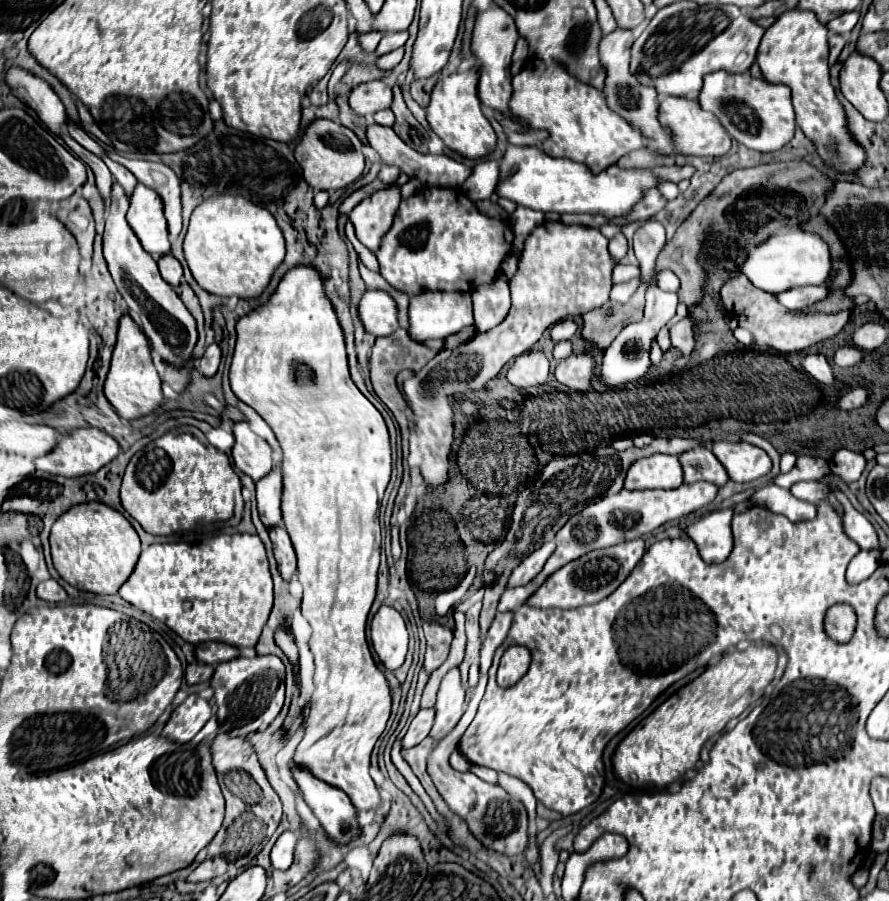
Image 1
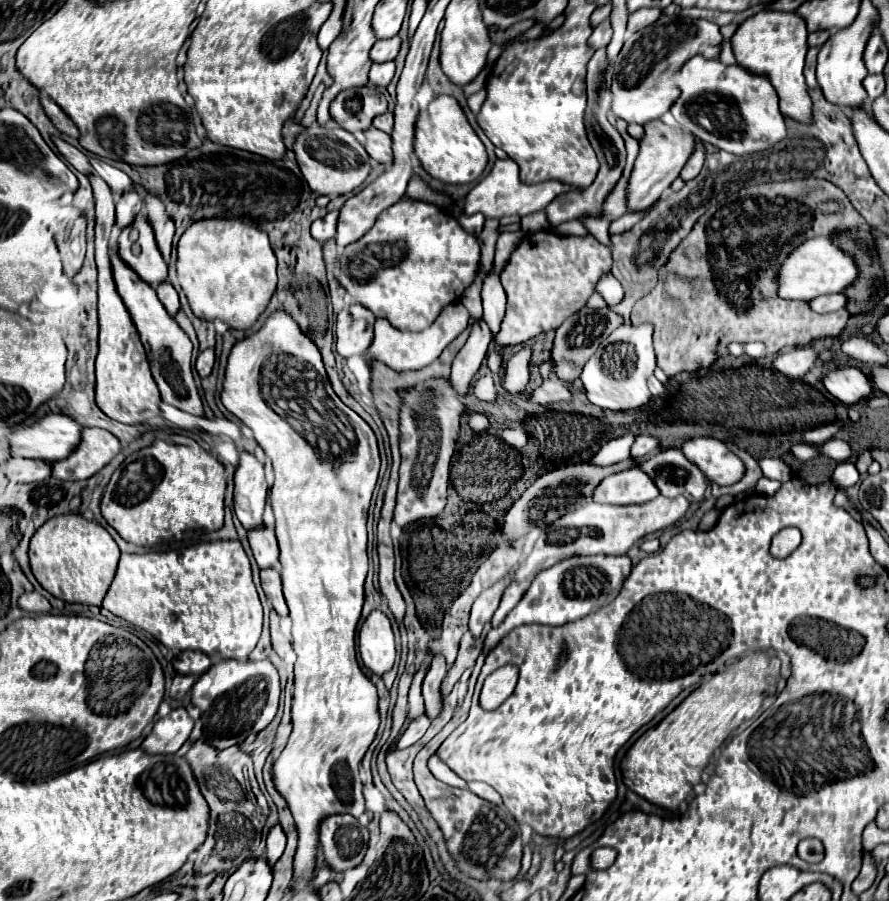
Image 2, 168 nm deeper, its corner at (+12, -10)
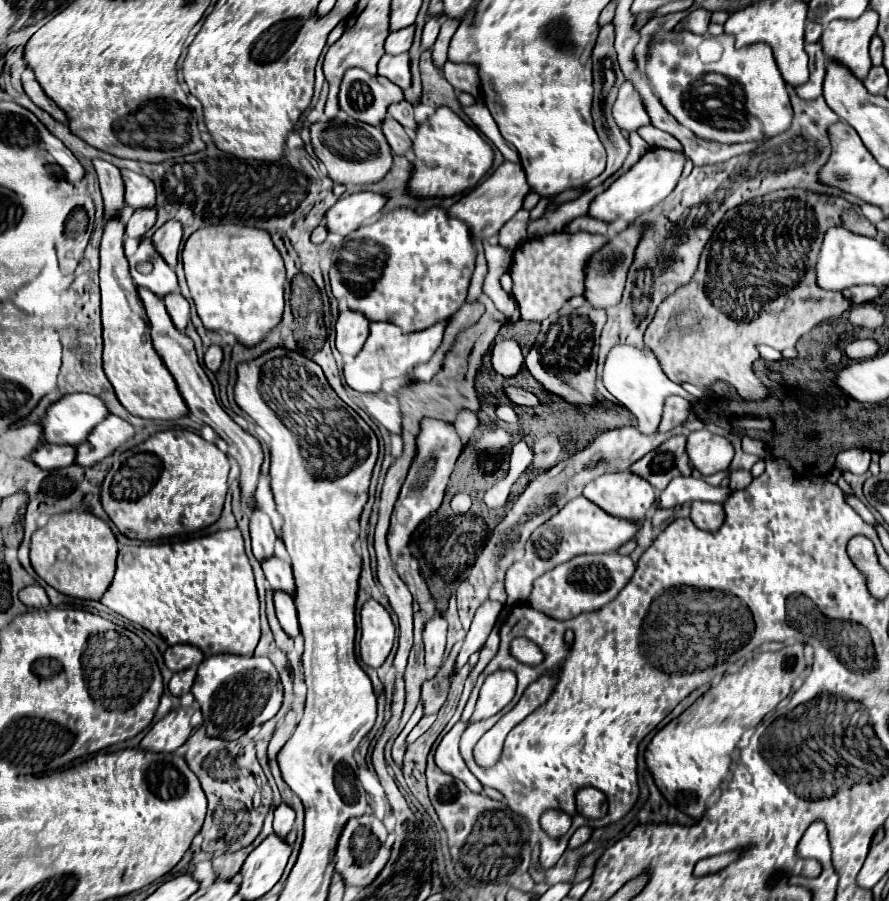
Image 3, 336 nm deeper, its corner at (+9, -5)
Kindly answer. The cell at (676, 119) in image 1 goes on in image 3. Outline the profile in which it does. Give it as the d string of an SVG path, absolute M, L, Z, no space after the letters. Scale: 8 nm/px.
M652 148L650 154L644 154L636 166L630 168L630 172L622 174L608 190L598 194L588 208L588 216L602 220L602 222L634 222L638 216L650 212L656 204L660 204L678 184L678 178L684 168L684 154L680 152L670 152L664 148Z

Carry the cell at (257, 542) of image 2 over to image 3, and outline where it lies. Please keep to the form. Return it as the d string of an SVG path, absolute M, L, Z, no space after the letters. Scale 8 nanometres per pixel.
M274 556L274 560L268 560L266 564L262 564L262 570L264 570L266 580L270 582L272 590L280 590L280 592L286 592L286 594L294 596L296 584L294 584L290 564L284 564L280 558Z

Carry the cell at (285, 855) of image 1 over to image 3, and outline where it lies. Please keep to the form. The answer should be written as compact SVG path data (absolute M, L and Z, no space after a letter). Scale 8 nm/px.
M282 802L282 804L274 810L274 832L276 832L278 836L286 836L286 834L292 830L292 826L294 826L294 818L296 818L294 810L292 810L288 804Z

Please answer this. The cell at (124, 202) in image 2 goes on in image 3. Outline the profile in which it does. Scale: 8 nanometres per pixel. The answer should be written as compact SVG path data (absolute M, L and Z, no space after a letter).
M144 208L136 210L132 218L126 224L126 236L128 238L140 238L144 236L152 226L156 224L156 208Z

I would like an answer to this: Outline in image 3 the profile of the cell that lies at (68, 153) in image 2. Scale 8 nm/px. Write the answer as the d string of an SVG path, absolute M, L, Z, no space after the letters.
M92 160L92 164L100 180L106 218L120 218L124 210L124 180L120 170L104 160Z

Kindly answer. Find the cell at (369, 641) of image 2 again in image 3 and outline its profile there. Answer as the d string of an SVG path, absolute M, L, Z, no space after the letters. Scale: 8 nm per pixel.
M366 600L360 610L360 658L366 666L380 668L392 650L394 624L386 608L376 600Z

